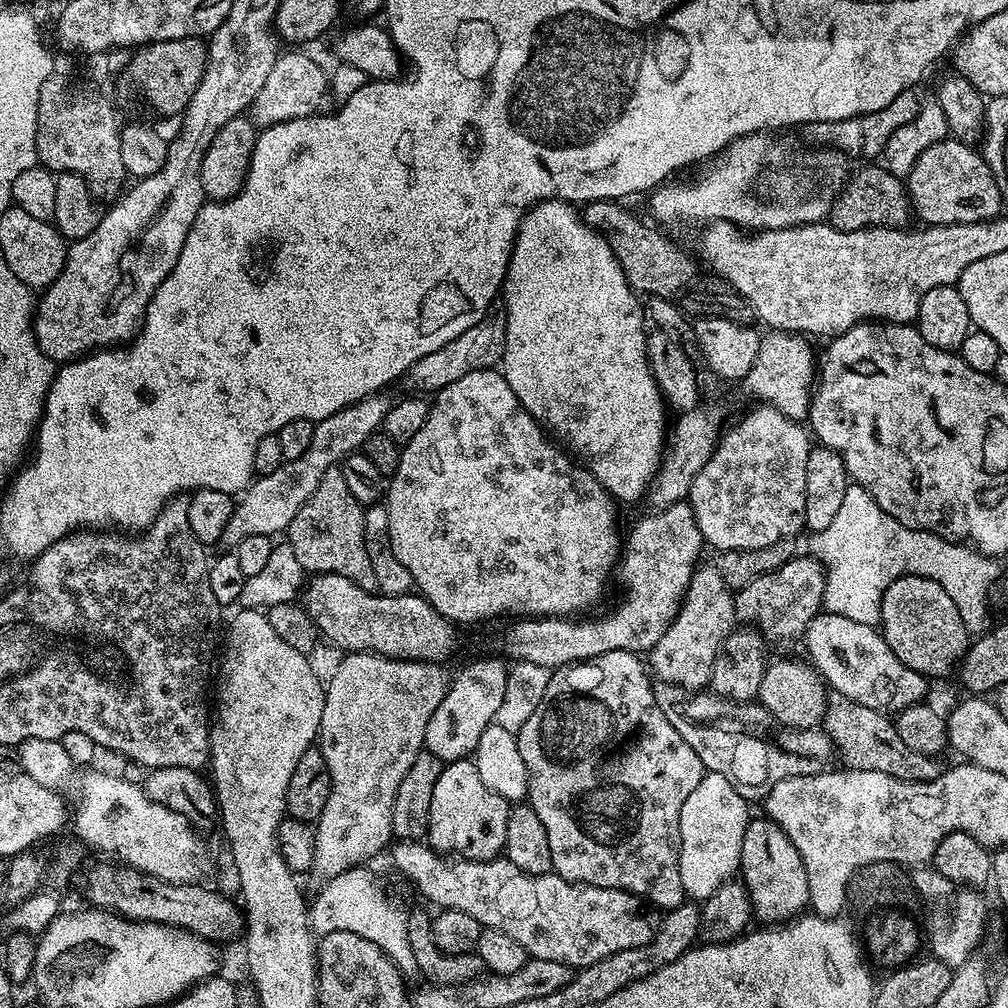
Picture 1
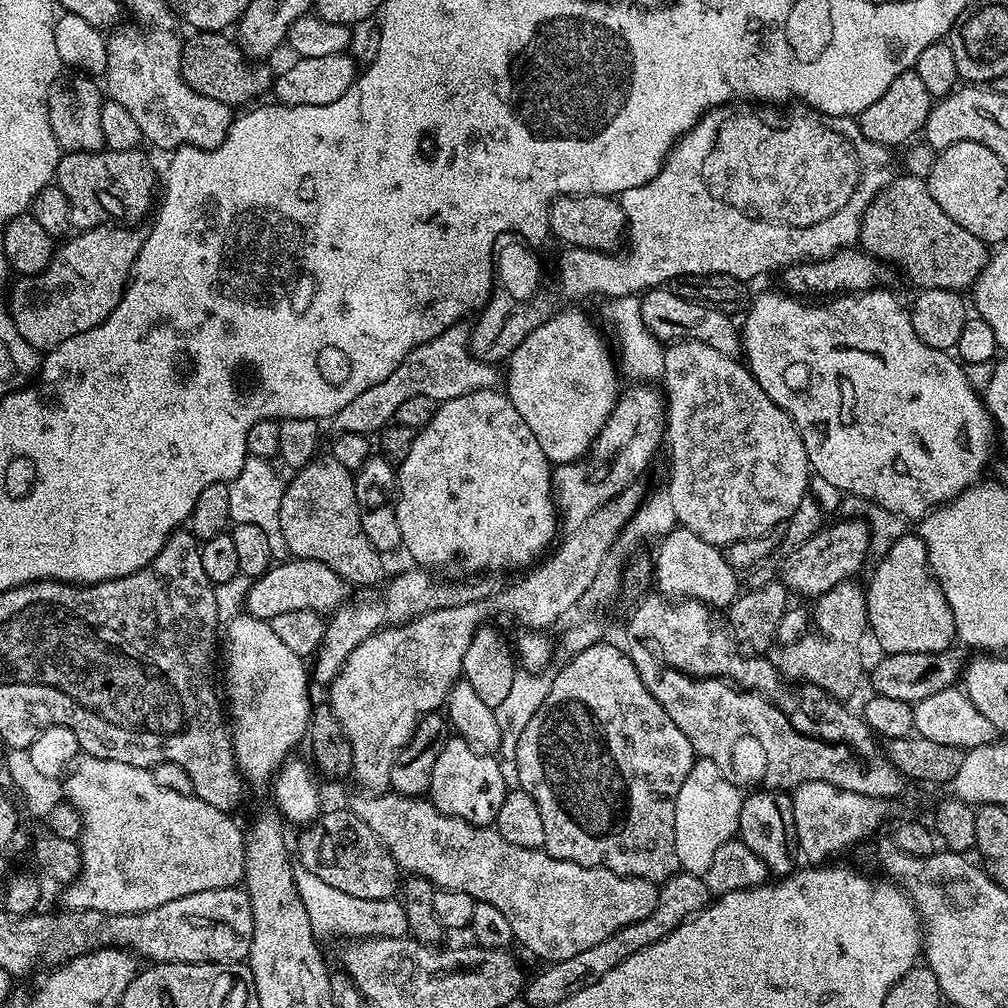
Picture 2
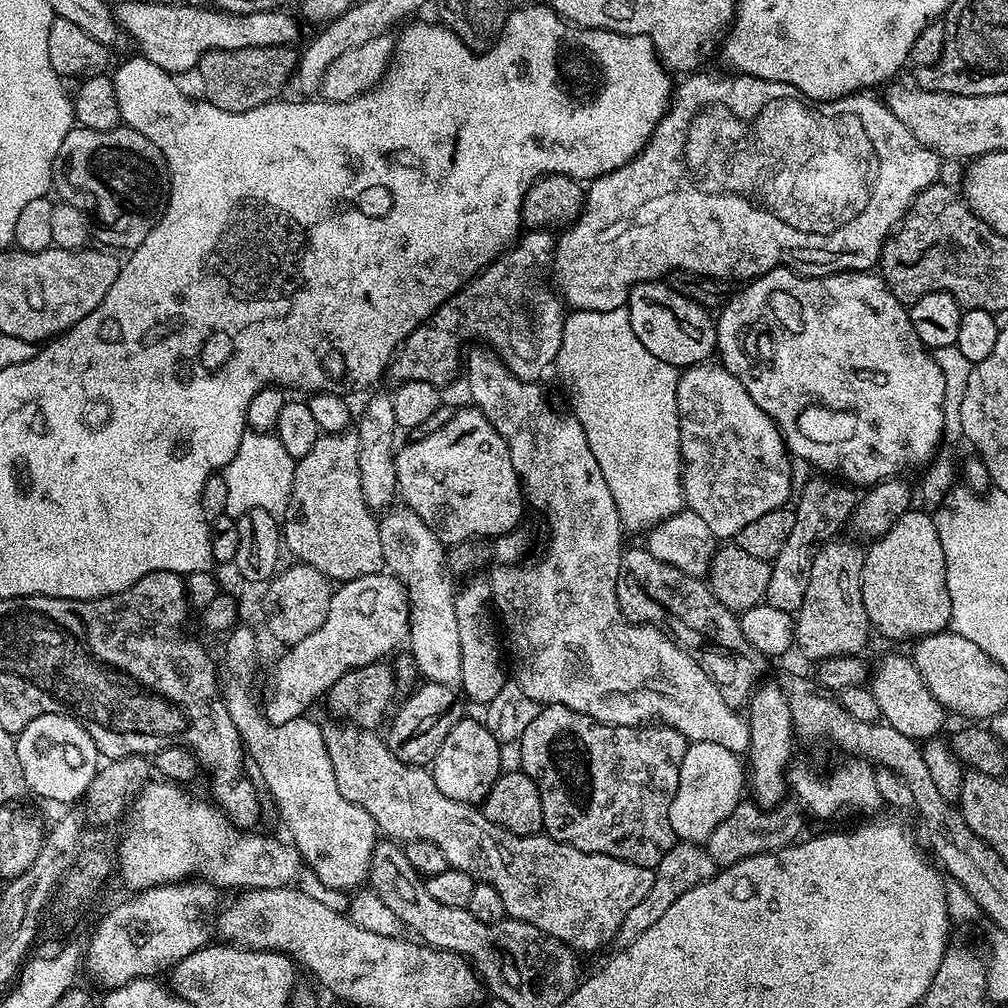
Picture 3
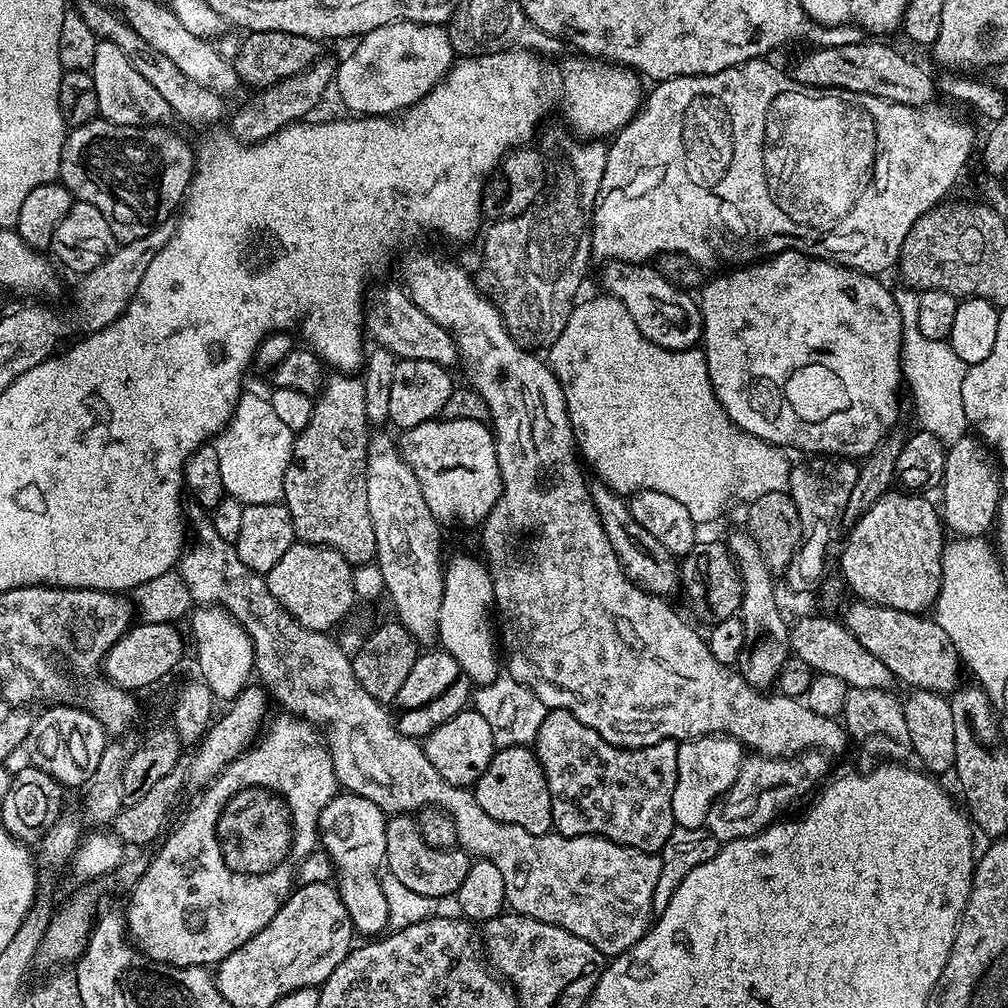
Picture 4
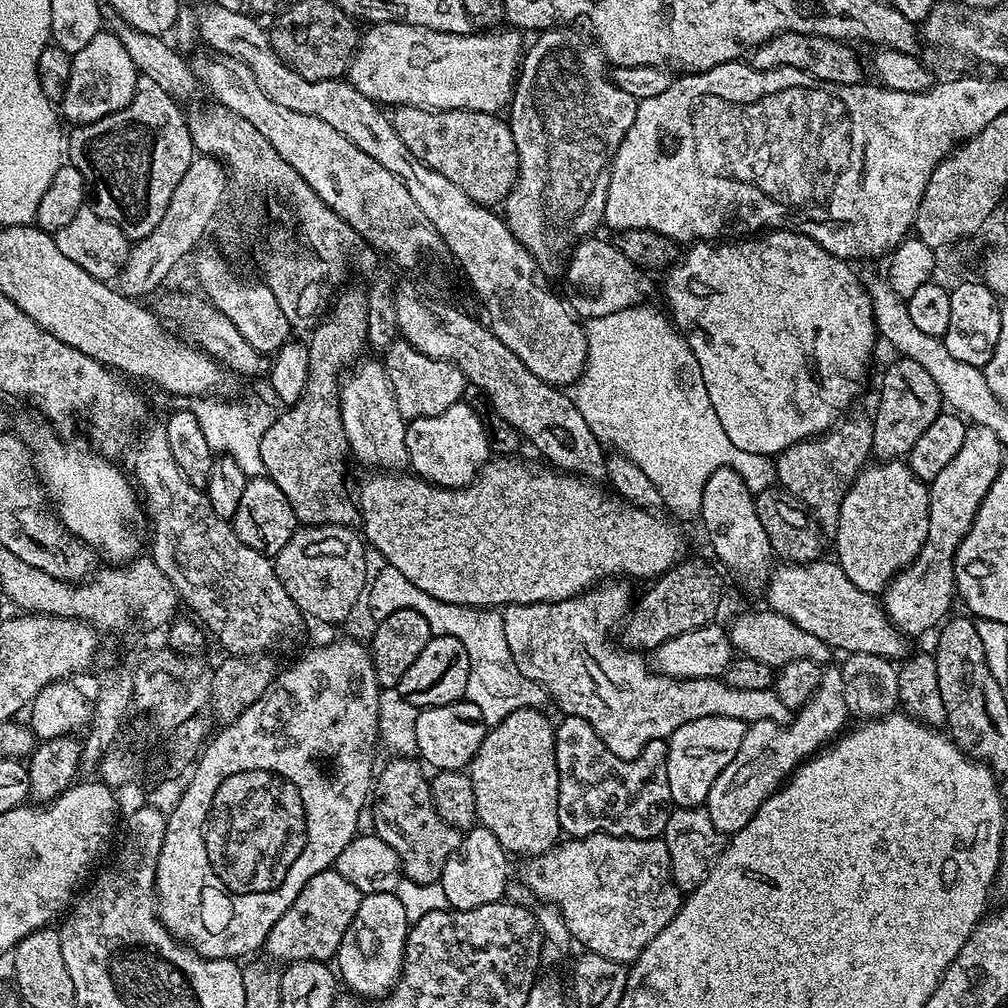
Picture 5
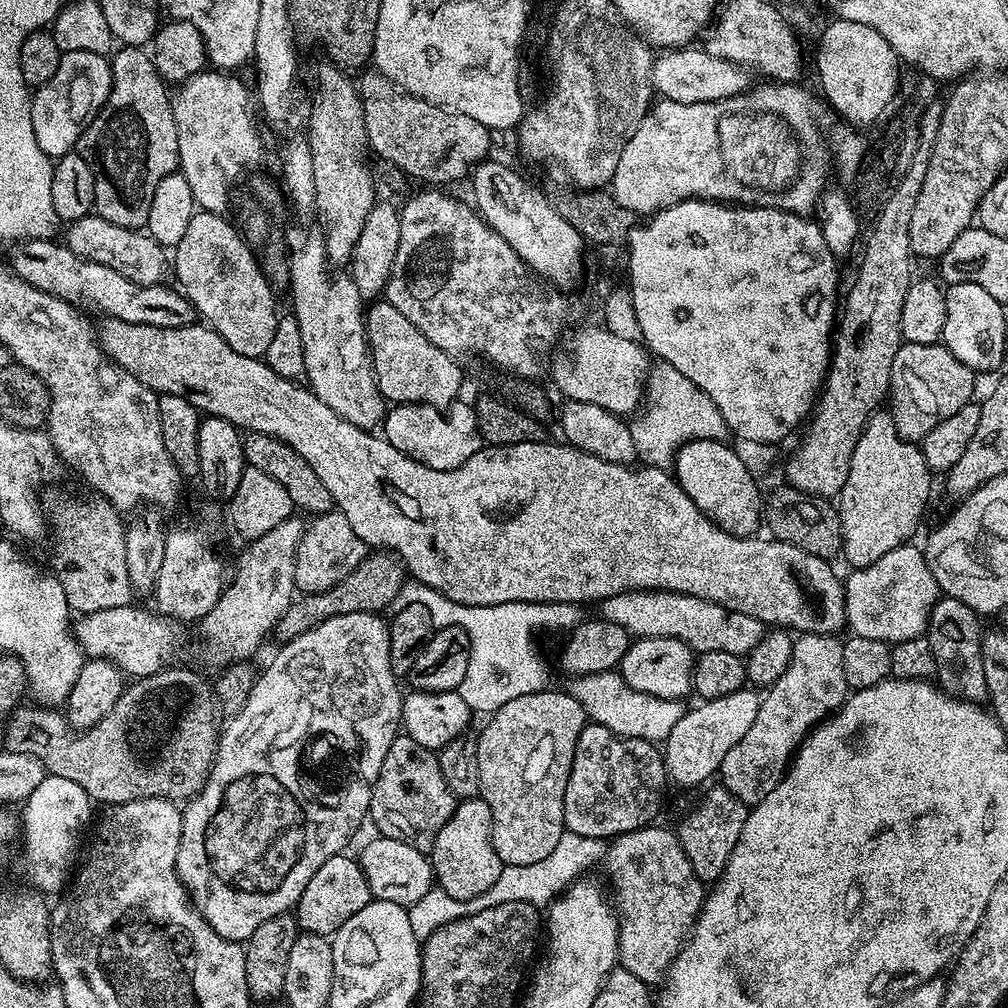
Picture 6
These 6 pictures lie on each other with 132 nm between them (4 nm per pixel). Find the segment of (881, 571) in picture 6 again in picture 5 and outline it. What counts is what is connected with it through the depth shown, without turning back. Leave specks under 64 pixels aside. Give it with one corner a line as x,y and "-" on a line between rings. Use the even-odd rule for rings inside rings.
969,423
965,441
953,461
938,474
929,485
928,513
929,529
922,550
907,568
898,573
896,579
884,589
882,603
892,625
899,628
905,637
920,636
937,627
953,611
952,596
957,595
954,578
954,558
962,538
970,530
977,516
978,506
994,484
1004,466
1004,445
987,426

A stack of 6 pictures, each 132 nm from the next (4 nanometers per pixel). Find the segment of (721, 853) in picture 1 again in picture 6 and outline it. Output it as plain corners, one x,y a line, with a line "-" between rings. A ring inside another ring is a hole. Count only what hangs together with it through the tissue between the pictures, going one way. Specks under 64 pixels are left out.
745,686
722,698
697,703
697,708
689,707
684,716
678,718
674,730
670,730
668,739
662,744
667,779
684,788
692,788
711,776
715,777
726,754
730,754
732,747
742,742
746,730
750,730
760,709
761,699
759,691

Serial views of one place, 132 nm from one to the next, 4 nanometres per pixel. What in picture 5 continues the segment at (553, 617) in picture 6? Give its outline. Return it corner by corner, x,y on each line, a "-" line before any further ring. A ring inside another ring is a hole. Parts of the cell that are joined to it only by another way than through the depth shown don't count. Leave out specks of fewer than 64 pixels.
387,566
381,567
381,572
371,577
370,583
366,588
366,604
368,608
376,615
377,621
385,620
394,610
418,610
426,622
430,622
430,630
433,636
453,636
466,646
466,654
470,654
470,678
466,682
464,695
467,700
478,710
482,710
482,718
485,725
501,724
514,710
523,708
543,709
544,703
549,703
548,692
538,682
526,678
518,666
514,666
514,658
510,654
510,646
506,646
506,634
504,633
504,617
496,610
481,610
478,608
467,608
465,604
447,604
414,586
410,578
405,578
399,570
394,570

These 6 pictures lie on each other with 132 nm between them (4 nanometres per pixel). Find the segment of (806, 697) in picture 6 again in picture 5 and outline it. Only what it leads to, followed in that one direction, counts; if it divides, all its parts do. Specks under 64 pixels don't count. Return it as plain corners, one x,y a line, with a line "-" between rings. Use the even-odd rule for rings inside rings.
836,666
825,667
820,674
818,690
788,723
758,720
748,724
742,746
738,746
738,754
734,754
734,762
730,762
730,766
714,778
714,786
710,786
706,801
710,822
714,822
716,829
725,834
742,830
742,826
754,818
762,802
773,796
805,760
817,755
845,731
844,723
847,720
850,720
850,713
846,706
846,694
842,694
840,669

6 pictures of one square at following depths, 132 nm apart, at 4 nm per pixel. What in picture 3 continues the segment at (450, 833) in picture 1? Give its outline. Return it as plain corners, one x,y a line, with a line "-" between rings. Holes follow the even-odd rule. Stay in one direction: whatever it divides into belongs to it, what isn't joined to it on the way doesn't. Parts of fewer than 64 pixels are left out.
462,718
446,734
446,742
438,746
438,754
433,758
430,771
438,790
454,802
466,802
473,806
483,805
494,782
502,771
500,767
500,743
490,734
487,723

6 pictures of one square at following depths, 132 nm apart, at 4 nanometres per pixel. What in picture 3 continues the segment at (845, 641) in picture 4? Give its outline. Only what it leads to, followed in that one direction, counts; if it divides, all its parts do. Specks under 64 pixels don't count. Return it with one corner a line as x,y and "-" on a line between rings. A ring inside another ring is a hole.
892,652
877,662
870,676
870,689
877,700
883,723
894,726
898,734
906,734
917,742
933,739
944,724
946,709
930,694
922,674
918,674
915,664
907,655

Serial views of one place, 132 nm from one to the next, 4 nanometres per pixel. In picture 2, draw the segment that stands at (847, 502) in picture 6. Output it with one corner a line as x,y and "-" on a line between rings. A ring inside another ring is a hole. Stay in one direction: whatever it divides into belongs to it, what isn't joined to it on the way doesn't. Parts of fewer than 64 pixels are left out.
897,535
888,551
877,559
880,561
872,572
872,581
866,584
867,627
888,654
944,652
953,647
957,639
950,602
932,574
932,568
928,565
928,551
919,535
904,535

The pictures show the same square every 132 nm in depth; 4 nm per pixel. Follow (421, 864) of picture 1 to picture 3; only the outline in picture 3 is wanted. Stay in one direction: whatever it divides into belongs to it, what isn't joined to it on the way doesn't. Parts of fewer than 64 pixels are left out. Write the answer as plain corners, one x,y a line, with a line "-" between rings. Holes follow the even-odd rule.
331,722
332,724
324,724
324,742
326,750
330,754
330,766
334,766
334,782
338,782
338,790
342,790
342,798
346,798
350,802
354,802
354,806
362,806
362,810
366,810
366,814
370,814
370,818
374,818
377,829
385,837
391,838
396,842
407,842
409,840
429,840
434,842
434,846
438,846
438,850
442,850
442,854
446,858
449,868
457,868
466,874
470,874
472,879
482,883
494,886
494,890
498,890
499,896
502,897
502,906
505,913
513,920
521,920
530,926
538,926
538,930
542,930
547,936
558,938
562,943
568,945
569,948
577,953
592,952
595,948
600,948
604,943
615,941
616,934
622,926
622,918
626,918
626,914
630,914
630,910
634,910
634,906
638,906
638,902
642,902
642,898
646,898
646,894
650,894
650,890
654,886
655,871
651,868
643,868
634,862
626,862
622,858
614,858
606,854
594,854
593,852
583,852
574,846
566,846
562,842
553,840
547,834
537,834
534,836
519,836
518,834
510,834
510,830
506,830
502,826
498,826
494,822
490,822
479,807
467,804
466,802
454,802
454,798
446,798
446,794
442,794
442,790
438,790
438,782
434,782
431,771
427,767
419,764
407,764
402,762
388,749
385,737
377,734
373,729
365,728
356,722

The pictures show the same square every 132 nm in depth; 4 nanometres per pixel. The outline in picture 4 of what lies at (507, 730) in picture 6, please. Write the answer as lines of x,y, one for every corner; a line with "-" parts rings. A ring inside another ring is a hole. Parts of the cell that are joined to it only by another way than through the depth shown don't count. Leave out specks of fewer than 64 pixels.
531,747
502,748
496,751
482,778
476,780
474,791
478,806
482,806
482,810
498,822
522,826
522,830
530,830
530,834
539,836
544,836
552,828
552,807
546,774

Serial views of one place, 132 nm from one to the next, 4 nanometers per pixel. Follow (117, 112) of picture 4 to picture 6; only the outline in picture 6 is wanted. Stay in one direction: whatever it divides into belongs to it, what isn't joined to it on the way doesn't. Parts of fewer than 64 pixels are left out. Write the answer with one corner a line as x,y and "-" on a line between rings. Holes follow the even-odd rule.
74,50
63,53
50,82
32,92
34,138
48,156
59,158
75,149
84,128
100,112
112,89
112,65
107,55

